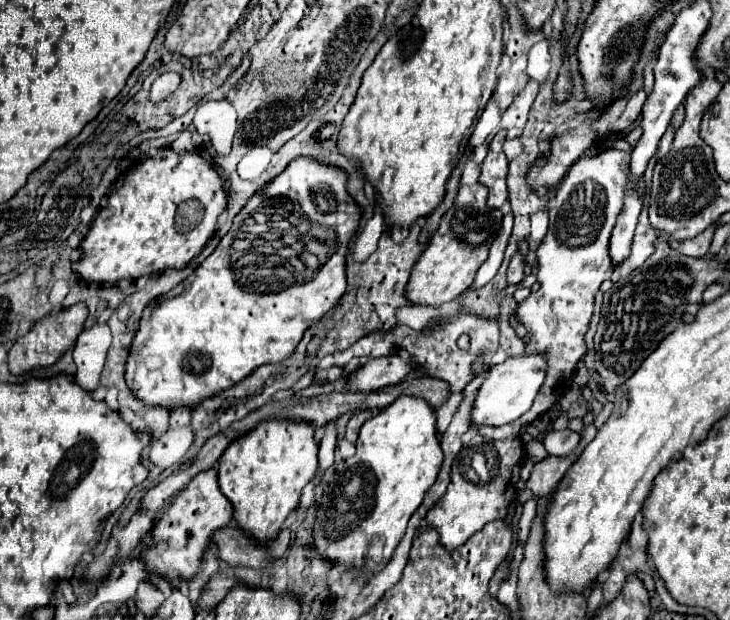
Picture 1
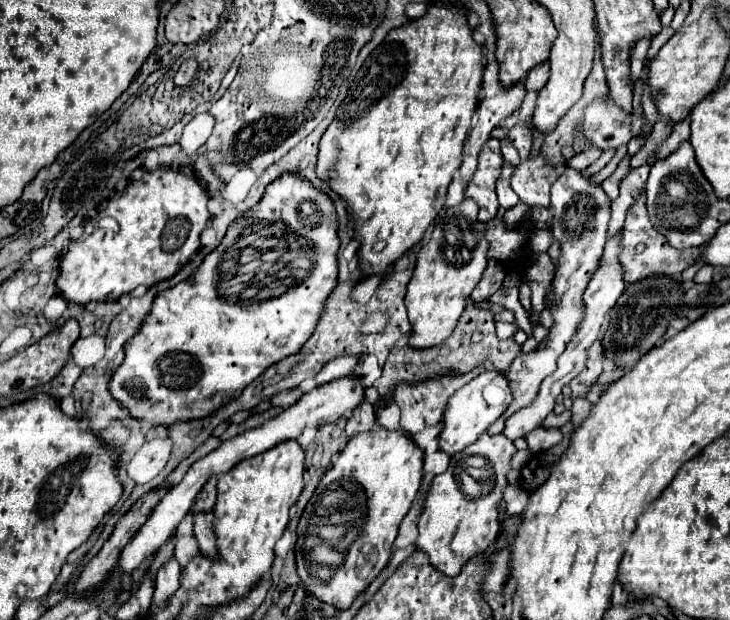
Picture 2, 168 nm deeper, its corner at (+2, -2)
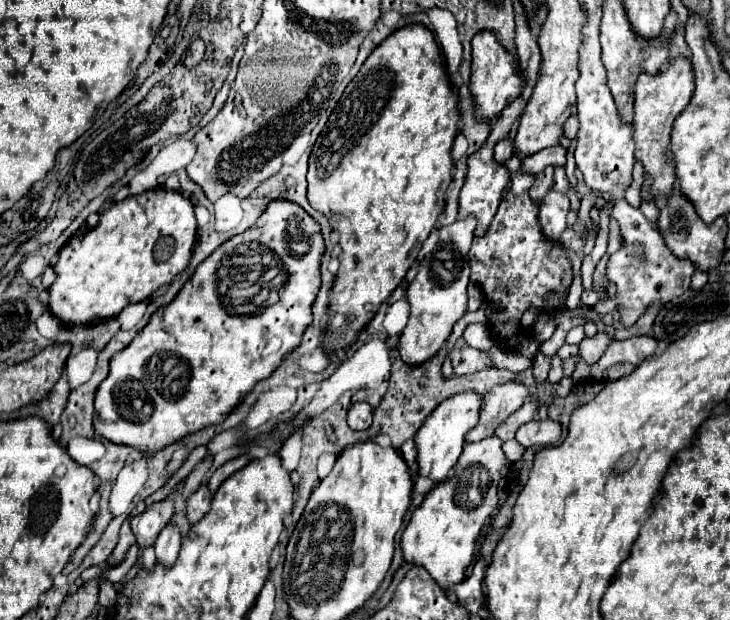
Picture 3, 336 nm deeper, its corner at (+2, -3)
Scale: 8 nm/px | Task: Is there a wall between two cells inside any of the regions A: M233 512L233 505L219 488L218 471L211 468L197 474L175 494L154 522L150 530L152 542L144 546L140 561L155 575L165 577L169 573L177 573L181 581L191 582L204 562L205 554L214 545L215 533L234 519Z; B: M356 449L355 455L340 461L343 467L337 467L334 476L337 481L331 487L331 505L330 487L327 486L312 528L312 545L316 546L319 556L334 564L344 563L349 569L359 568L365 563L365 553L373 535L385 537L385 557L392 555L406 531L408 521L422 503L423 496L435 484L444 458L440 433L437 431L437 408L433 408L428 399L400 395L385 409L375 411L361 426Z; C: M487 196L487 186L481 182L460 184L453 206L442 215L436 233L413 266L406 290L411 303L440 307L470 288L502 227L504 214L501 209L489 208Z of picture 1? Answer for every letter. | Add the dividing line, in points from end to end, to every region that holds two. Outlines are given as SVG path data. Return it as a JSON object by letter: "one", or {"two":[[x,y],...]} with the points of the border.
{"A":"one","B":"one","C":"one"}

